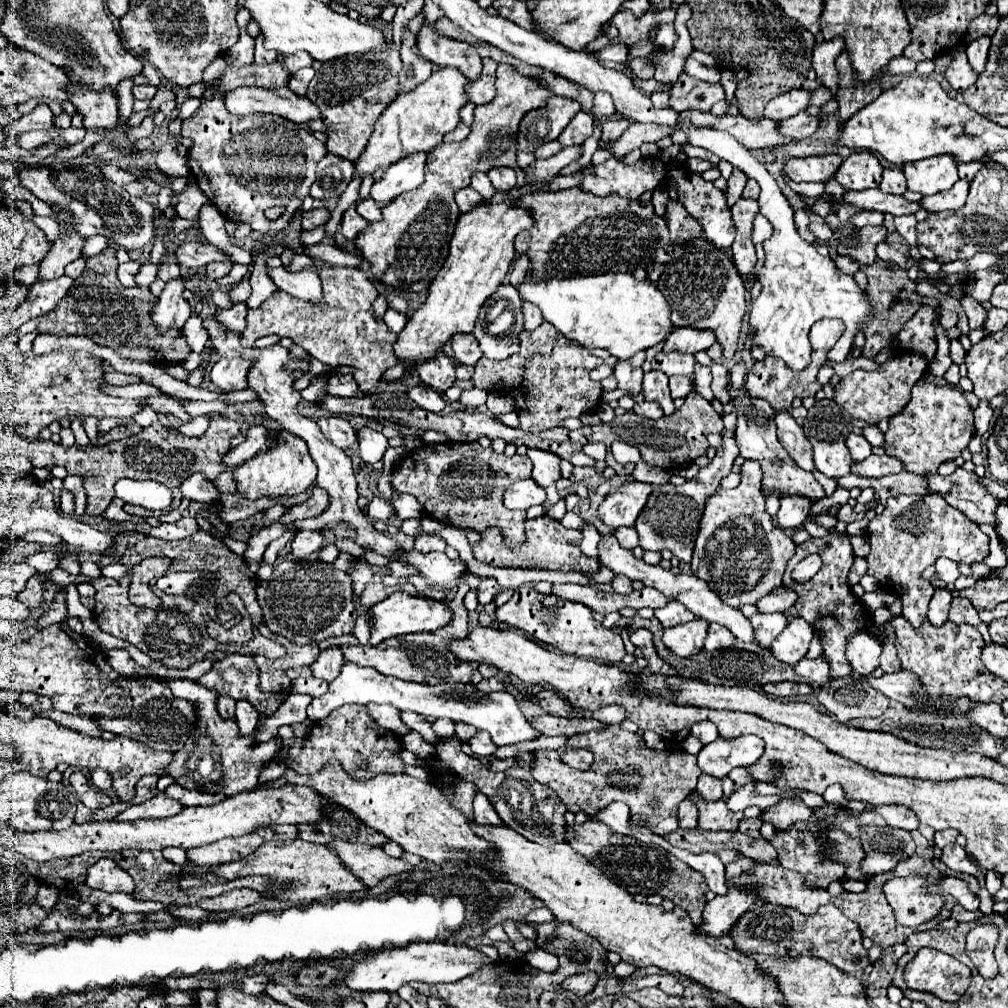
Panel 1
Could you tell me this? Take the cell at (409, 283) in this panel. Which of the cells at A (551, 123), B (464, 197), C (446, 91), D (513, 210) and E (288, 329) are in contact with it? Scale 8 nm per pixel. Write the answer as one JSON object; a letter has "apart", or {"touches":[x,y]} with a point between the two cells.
{"A":{"touches":[521,121]},"B":{"touches":[454,198]},"C":{"touches":[434,147]},"D":{"touches":[447,255]},"E":{"touches":[371,276]}}

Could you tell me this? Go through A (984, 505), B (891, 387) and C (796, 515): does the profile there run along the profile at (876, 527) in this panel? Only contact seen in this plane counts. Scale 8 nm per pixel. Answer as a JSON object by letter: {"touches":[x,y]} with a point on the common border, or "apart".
{"A":{"touches":[954,507]},"B":"apart","C":"apart"}

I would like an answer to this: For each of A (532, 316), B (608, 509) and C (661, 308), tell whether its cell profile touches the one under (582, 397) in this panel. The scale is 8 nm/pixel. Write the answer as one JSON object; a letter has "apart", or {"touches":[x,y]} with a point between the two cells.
{"A":{"touches":[533,329]},"B":"apart","C":{"touches":[566,336]}}

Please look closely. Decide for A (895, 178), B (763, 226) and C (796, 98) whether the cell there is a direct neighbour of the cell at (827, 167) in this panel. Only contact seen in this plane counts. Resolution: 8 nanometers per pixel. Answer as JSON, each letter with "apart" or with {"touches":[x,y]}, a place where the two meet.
{"A":"apart","B":"apart","C":"apart"}

